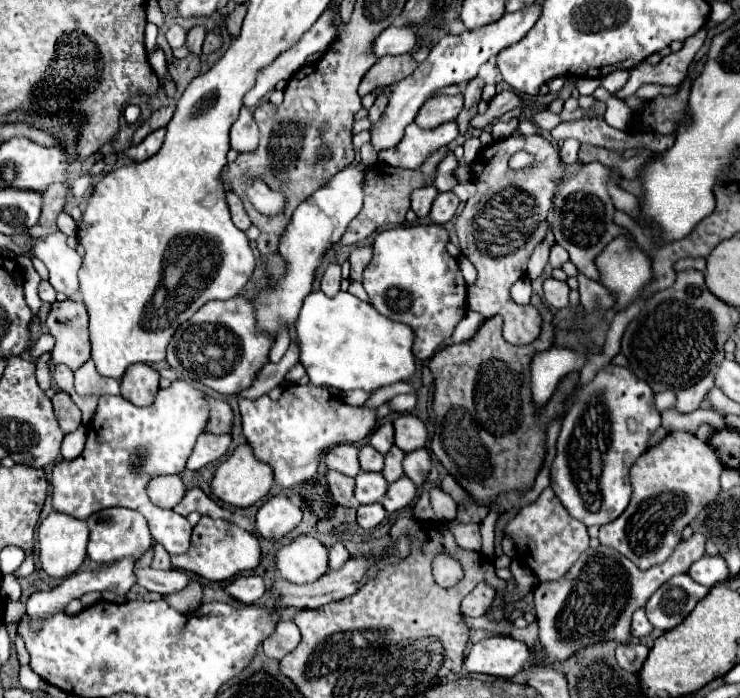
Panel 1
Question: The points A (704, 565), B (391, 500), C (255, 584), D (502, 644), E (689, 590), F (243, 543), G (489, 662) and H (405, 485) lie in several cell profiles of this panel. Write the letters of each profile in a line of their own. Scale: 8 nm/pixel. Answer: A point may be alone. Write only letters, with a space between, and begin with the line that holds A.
A
B H
C
D G
E
F

